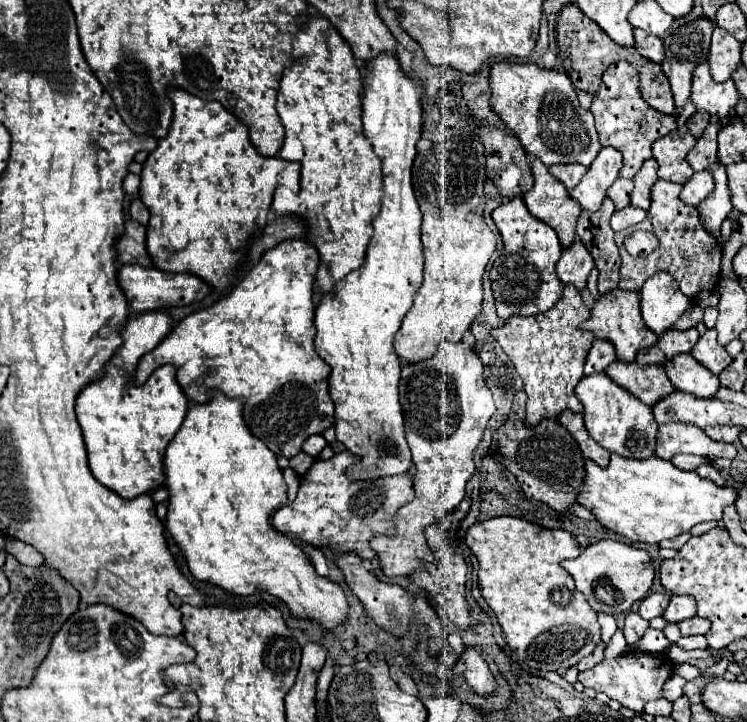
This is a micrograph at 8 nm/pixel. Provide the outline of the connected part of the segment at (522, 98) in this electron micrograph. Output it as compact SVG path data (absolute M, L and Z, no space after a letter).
M495 63L491 67L491 107L515 133L523 149L541 159L547 167L559 163L579 163L589 167L601 151L595 119L579 105L567 73L541 69L529 63Z

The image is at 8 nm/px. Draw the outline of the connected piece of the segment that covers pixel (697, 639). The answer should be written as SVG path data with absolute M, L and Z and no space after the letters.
M695 635L695 637L681 637L677 641L677 645L681 649L707 649L707 641L703 635Z

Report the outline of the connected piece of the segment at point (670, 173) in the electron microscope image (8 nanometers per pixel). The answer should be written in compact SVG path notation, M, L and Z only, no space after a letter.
M679 125L673 133L657 139L653 143L655 159L659 163L659 179L685 185L693 177L693 169L687 163L689 149L695 147L695 137L685 125Z

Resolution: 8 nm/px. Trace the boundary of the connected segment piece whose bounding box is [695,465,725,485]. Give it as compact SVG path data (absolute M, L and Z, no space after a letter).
M701 465L701 467L697 467L695 471L697 471L697 475L703 477L703 479L709 479L709 481L713 481L713 483L717 483L717 485L725 485L721 473L719 473L715 467L711 467L711 465Z

